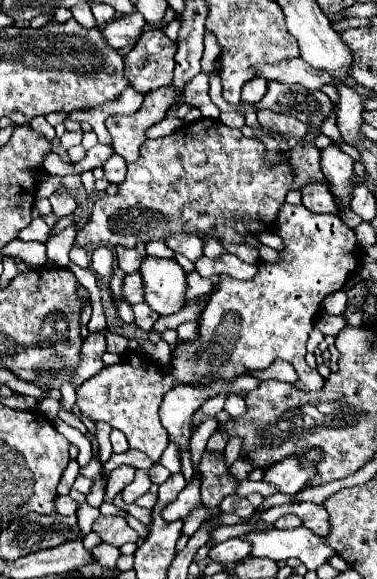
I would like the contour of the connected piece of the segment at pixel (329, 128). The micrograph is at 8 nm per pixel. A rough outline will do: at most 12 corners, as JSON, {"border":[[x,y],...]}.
{"border":[[334,111],[326,117],[326,123],[318,127],[322,135],[334,143],[346,143],[338,135],[338,125],[334,123]]}

